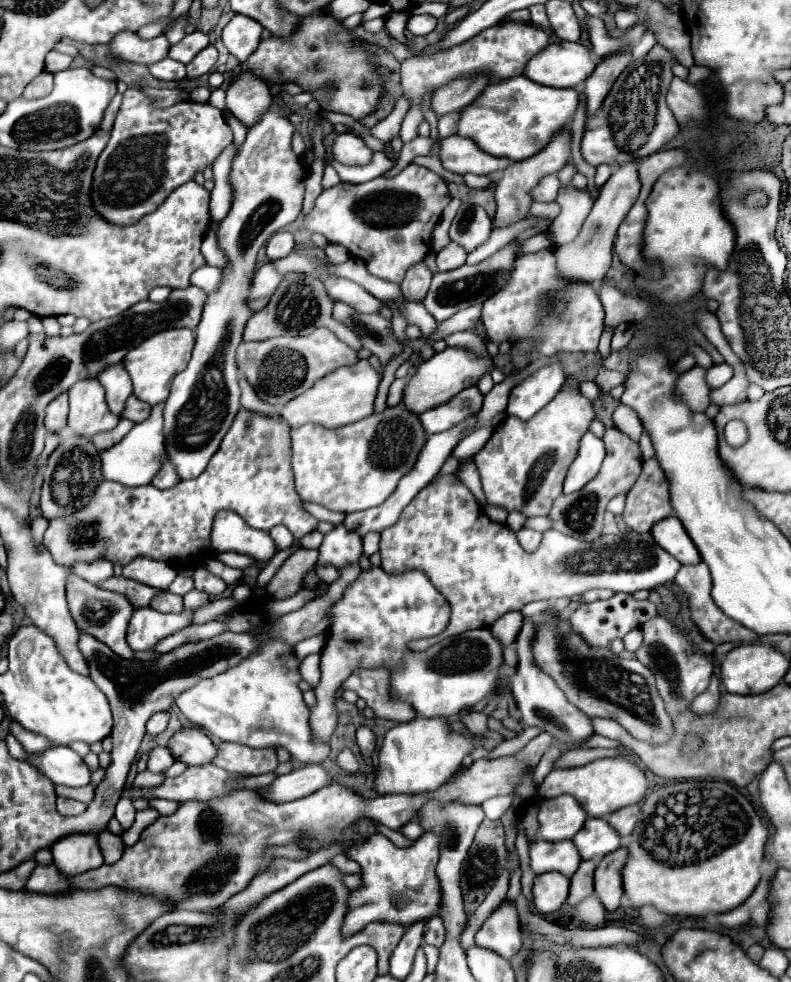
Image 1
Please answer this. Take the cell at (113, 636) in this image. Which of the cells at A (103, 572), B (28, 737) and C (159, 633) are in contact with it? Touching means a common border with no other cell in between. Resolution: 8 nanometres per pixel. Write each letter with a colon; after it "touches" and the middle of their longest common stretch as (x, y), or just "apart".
A: touches (83, 578)
B: apart
C: touches (126, 632)

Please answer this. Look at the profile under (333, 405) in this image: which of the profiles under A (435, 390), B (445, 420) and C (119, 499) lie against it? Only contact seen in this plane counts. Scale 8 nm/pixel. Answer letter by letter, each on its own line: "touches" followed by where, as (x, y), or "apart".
A: apart
B: apart
C: touches (285, 422)

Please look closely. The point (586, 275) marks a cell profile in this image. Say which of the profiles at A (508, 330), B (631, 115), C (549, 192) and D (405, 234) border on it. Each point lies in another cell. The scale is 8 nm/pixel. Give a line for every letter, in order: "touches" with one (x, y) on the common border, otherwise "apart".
A: touches (565, 278)
B: touches (625, 163)
C: apart
D: apart

